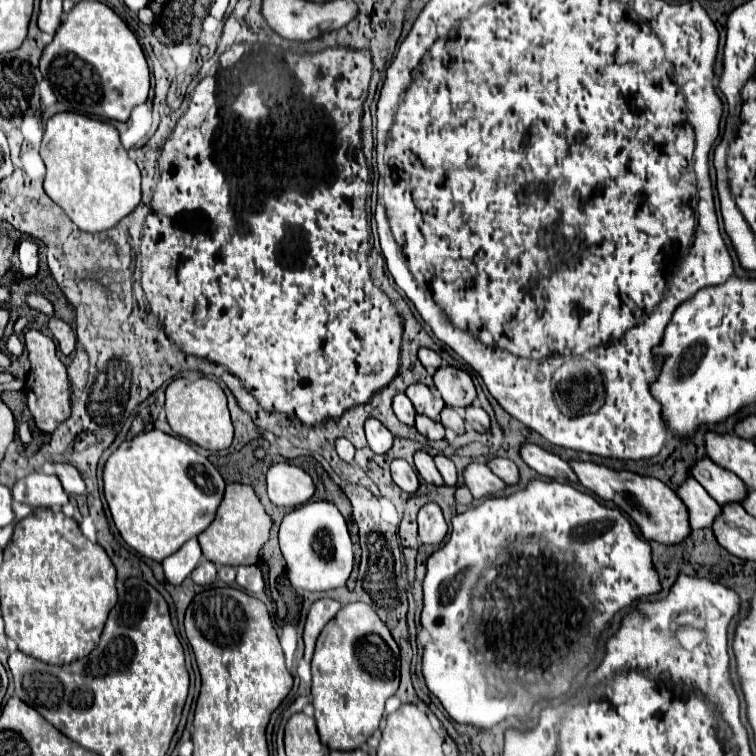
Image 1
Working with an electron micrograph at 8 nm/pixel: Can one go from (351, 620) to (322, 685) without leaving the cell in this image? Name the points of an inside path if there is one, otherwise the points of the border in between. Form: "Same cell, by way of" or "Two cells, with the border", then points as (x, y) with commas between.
Same cell, by way of (333, 678)

